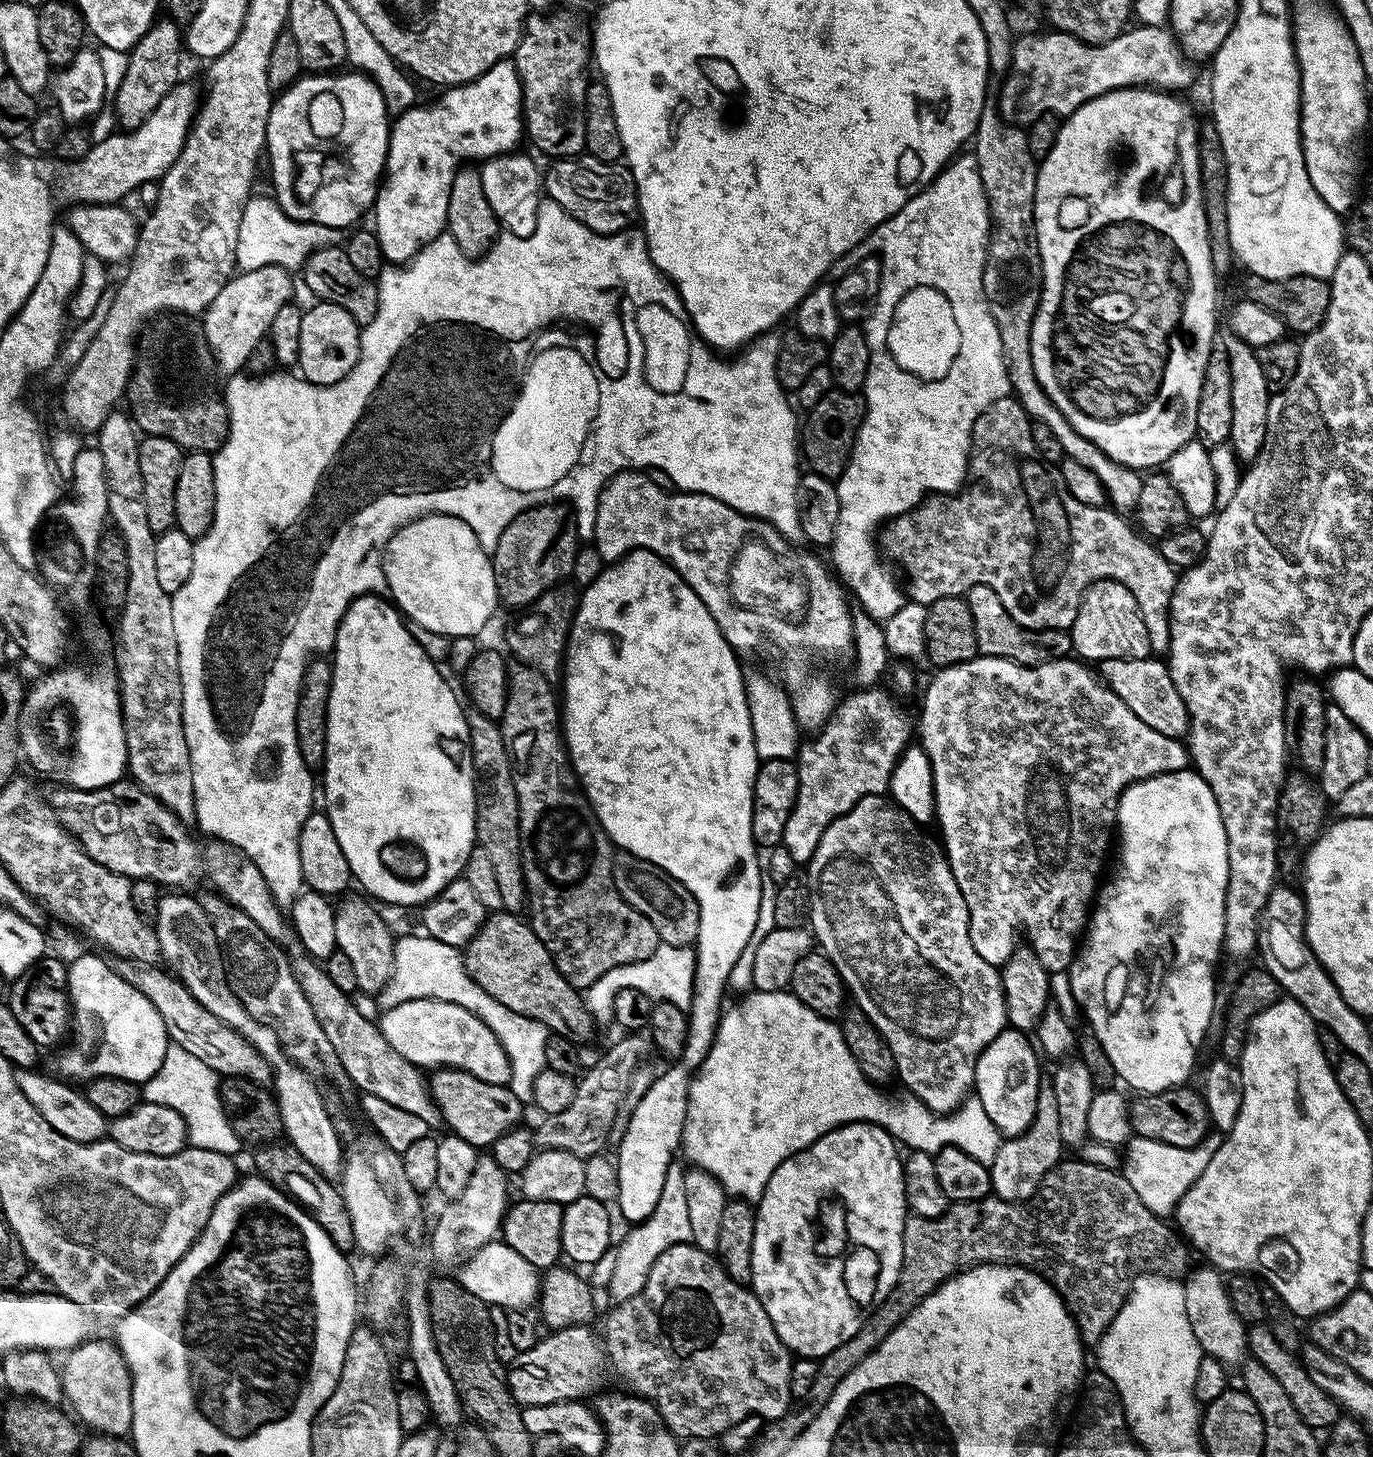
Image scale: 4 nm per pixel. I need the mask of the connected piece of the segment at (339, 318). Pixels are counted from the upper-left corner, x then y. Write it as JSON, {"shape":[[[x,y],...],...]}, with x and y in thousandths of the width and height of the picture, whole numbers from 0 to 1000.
{"shape":[[[230,207],[228,209],[227,212],[224,212],[221,214],[220,218],[220,235],[218,235],[217,253],[221,260],[225,261],[227,264],[243,264],[247,261],[251,261],[252,257],[255,257],[255,254],[258,254],[258,251],[262,245],[264,225],[263,223],[258,221],[258,218],[255,218],[255,216],[252,216],[252,213],[249,213],[249,210],[243,210],[235,207]]]}

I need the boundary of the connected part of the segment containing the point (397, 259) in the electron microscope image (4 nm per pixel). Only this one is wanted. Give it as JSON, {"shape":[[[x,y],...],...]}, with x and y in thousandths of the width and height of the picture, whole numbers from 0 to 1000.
{"shape":[[[372,40],[357,45],[347,55],[321,63],[318,71],[307,71],[284,85],[281,120],[272,141],[272,159],[280,179],[288,183],[304,176],[316,163],[324,161],[328,128],[336,113],[374,104],[383,93],[382,62]]]}

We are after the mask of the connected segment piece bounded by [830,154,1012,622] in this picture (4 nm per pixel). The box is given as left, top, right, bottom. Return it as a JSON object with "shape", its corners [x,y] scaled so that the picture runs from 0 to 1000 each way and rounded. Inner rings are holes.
{"shape":[[[703,106],[697,106],[696,109],[694,109],[693,111],[688,113],[688,116],[685,117],[684,119],[682,119],[682,123],[680,124],[679,126],[677,126],[676,128],[673,130],[673,131],[668,133],[668,135],[666,135],[666,136],[663,136],[663,139],[660,139],[660,141],[657,141],[657,144],[654,144],[654,147],[651,147],[650,148],[649,148],[647,151],[646,151],[645,152],[642,152],[641,154],[639,154],[639,156],[637,156],[634,159],[634,161],[632,162],[631,165],[631,170],[633,169],[635,170],[633,171],[637,172],[639,174],[641,177],[641,197],[639,200],[642,200],[642,202],[645,202],[645,198],[647,198],[647,199],[658,199],[658,198],[661,198],[661,196],[664,196],[664,195],[667,195],[669,192],[672,194],[672,189],[673,189],[673,192],[674,192],[674,191],[676,191],[676,192],[679,192],[679,195],[682,195],[682,196],[685,196],[685,198],[686,198],[688,200],[690,199],[690,200],[689,200],[689,203],[692,203],[692,206],[695,206],[695,200],[696,200],[696,202],[704,202],[704,205],[705,205],[705,206],[702,206],[701,209],[698,209],[698,210],[699,210],[699,214],[698,214],[699,217],[695,217],[695,218],[696,218],[696,221],[698,221],[698,224],[699,224],[699,228],[695,228],[696,225],[690,225],[690,222],[689,222],[689,224],[686,225],[686,228],[680,228],[680,226],[677,225],[677,228],[676,228],[676,229],[674,229],[673,232],[666,232],[664,235],[661,235],[661,240],[660,240],[660,242],[657,242],[657,243],[654,243],[654,244],[655,244],[655,248],[652,248],[650,247],[650,245],[649,244],[649,243],[647,243],[647,241],[642,242],[642,246],[639,244],[639,240],[637,240],[635,242],[634,246],[634,246],[634,254],[632,255],[632,259],[631,259],[631,262],[629,263],[629,265],[628,267],[628,271],[629,272],[629,277],[631,278],[629,288],[626,291],[626,296],[623,299],[623,305],[621,307],[620,314],[617,317],[617,321],[613,325],[611,329],[608,330],[608,334],[609,334],[609,336],[610,336],[610,345],[612,345],[612,349],[610,350],[610,361],[607,364],[607,369],[606,370],[606,373],[605,374],[605,378],[606,378],[607,383],[609,384],[610,386],[612,386],[612,390],[613,392],[615,392],[615,397],[618,397],[618,402],[617,401],[617,403],[619,404],[619,406],[620,406],[619,403],[621,403],[621,407],[620,406],[620,408],[622,410],[622,412],[623,412],[622,408],[623,408],[623,412],[625,414],[627,415],[628,417],[629,417],[630,421],[632,423],[636,423],[636,424],[638,425],[639,427],[643,427],[645,426],[648,425],[648,423],[650,423],[651,421],[654,421],[654,419],[656,417],[658,415],[660,414],[659,404],[656,403],[656,402],[655,402],[655,404],[654,402],[653,402],[652,397],[650,396],[648,393],[647,393],[647,388],[645,386],[645,385],[642,384],[642,380],[640,375],[639,375],[639,374],[637,373],[637,371],[639,370],[639,368],[639,368],[639,363],[645,358],[650,356],[655,355],[655,353],[657,353],[658,351],[662,351],[664,349],[667,348],[667,347],[669,346],[670,344],[672,343],[673,341],[677,339],[696,339],[696,338],[698,338],[700,336],[701,336],[704,332],[704,327],[706,323],[706,319],[705,319],[705,313],[706,314],[706,311],[708,310],[708,300],[709,299],[711,288],[713,287],[713,286],[717,285],[717,283],[719,283],[720,281],[722,281],[723,277],[725,275],[731,275],[732,274],[732,272],[735,271],[735,270],[737,269],[737,263],[736,262],[736,259],[734,259],[734,252],[733,251],[733,248],[731,248],[731,241],[730,240],[730,232],[727,229],[727,224],[724,224],[724,218],[721,216],[721,210],[720,209],[720,205],[718,205],[718,202],[717,201],[717,181],[718,180],[718,177],[720,176],[720,160],[723,155],[723,150],[720,149],[720,139],[718,139],[718,133],[717,132],[717,128],[715,128],[715,122],[712,119],[712,111],[711,111],[711,108],[710,106],[708,106],[708,106],[705,106],[705,107],[702,107],[702,106]],[[654,188],[657,188],[657,191],[658,191],[658,192],[666,192],[666,194],[664,194],[664,195],[661,195],[661,194],[658,194],[658,195],[657,195],[657,194],[655,194],[655,192],[653,191]]]}

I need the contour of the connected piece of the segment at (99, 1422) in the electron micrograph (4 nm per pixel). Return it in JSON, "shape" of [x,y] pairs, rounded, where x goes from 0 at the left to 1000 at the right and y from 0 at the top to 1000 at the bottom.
{"shape":[[[65,918],[46,931],[47,937],[44,935],[42,939],[45,958],[62,981],[68,980],[66,982],[70,984],[90,987],[95,984],[98,976],[96,942],[87,925],[79,920]]]}

